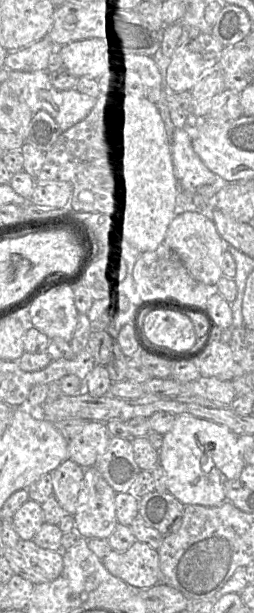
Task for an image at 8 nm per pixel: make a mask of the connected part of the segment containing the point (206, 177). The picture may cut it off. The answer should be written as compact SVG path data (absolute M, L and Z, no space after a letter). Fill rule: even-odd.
M174 130L170 135L171 155L174 166L174 173L177 178L180 190L191 190L197 186L212 185L215 187L215 195L217 191L223 187L226 182L209 170L196 154L192 146L191 132L187 130Z

